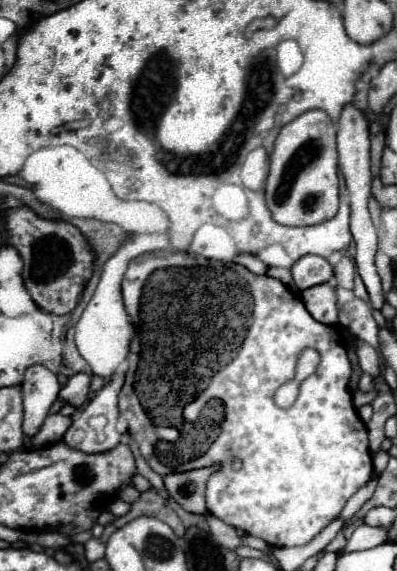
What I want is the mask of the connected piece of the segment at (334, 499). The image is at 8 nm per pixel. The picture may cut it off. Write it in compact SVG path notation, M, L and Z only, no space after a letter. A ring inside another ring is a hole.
M235 264L235 288L231 288L231 302L225 302L223 312L225 312L225 360L231 362L227 366L221 366L209 378L209 386L203 386L199 392L183 390L185 386L179 380L181 370L175 364L159 364L157 360L139 360L137 368L129 366L127 370L125 384L119 394L121 412L129 422L129 434L137 442L141 456L157 474L167 476L171 472L187 472L221 462L221 470L211 474L207 482L207 510L215 518L227 522L229 526L233 524L233 528L241 528L251 536L263 538L271 546L307 544L321 532L323 526L327 526L333 518L341 514L345 502L357 492L357 488L361 488L371 478L373 470L367 427L357 416L349 392L349 378L353 372L349 352L341 336L333 334L333 326L317 322L305 310L301 298L295 292L291 292L281 280L257 276L239 264ZM305 348L315 348L321 356L321 362L315 374L311 374L301 382L297 402L291 408L283 410L275 406L273 394L279 388L279 384L295 378L295 362ZM141 394L159 394L159 396L147 402L149 406L143 410L139 402ZM171 394L175 394L177 400L193 400L193 398L195 400L183 408L181 418L175 418L173 422L175 426L171 426L167 418L155 426L151 422L155 416L155 406L169 408ZM235 460L243 462L241 470L233 470Z

